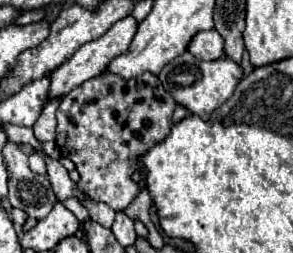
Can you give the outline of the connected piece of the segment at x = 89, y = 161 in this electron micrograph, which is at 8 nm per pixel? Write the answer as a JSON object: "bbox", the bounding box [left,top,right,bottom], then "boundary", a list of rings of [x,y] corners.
{"bbox":[56,72,174,210],"boundary":[[[102,72],[76,90],[70,90],[56,112],[56,146],[64,158],[76,164],[80,172],[78,188],[96,202],[104,202],[114,210],[124,210],[144,188],[144,170],[140,182],[132,180],[134,172],[140,170],[138,158],[168,136],[174,106],[174,98],[150,72],[132,80]]]}

